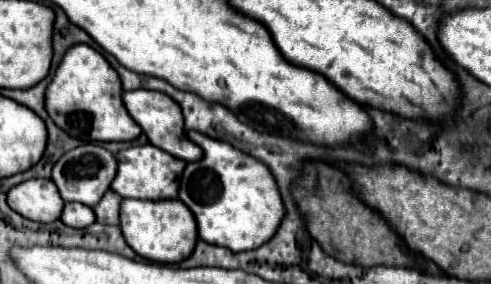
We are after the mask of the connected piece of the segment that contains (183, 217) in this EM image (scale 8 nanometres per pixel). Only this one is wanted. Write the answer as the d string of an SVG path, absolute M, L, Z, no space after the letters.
M124 199L120 207L120 227L126 243L144 259L156 263L180 263L192 255L198 233L196 219L180 199L164 199L164 201L136 201Z

